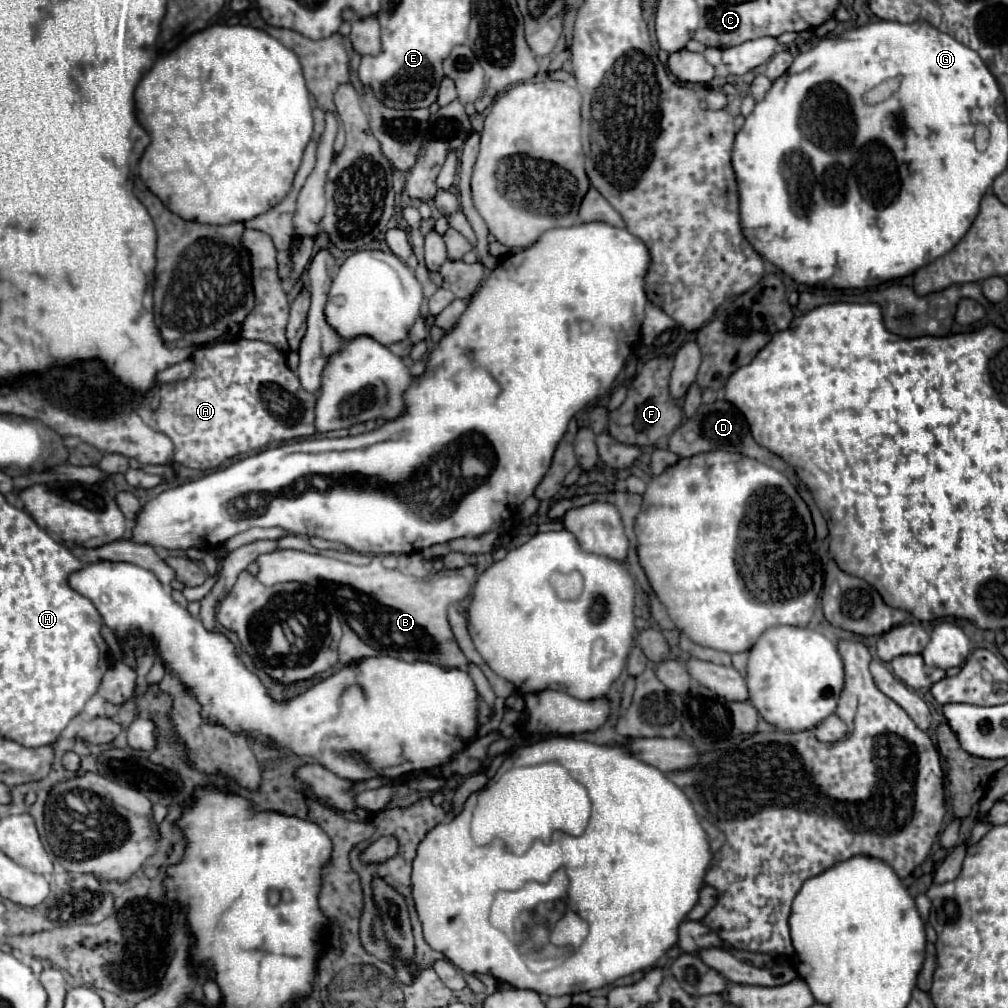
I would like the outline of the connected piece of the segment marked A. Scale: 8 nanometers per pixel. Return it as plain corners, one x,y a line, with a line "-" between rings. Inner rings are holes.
235,339
229,343
217,343
205,349
197,349
193,353
193,361
193,375
185,381
161,385
155,409
143,415
149,427
171,437
175,445
177,463
191,469
215,469
227,459
255,449
263,449
269,443
291,441
315,433
313,409
317,395
307,393
301,387
297,375
289,371
285,355
277,351
273,345
263,341

